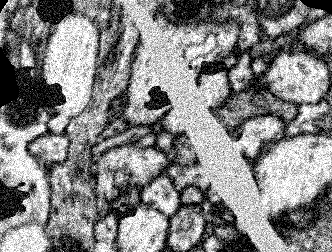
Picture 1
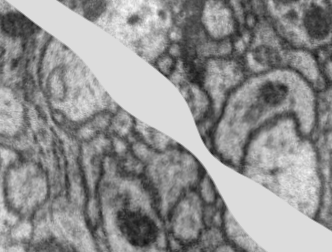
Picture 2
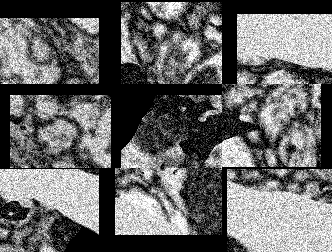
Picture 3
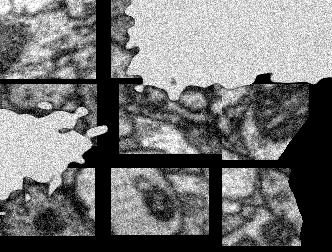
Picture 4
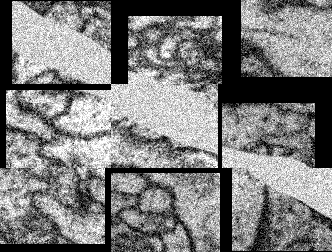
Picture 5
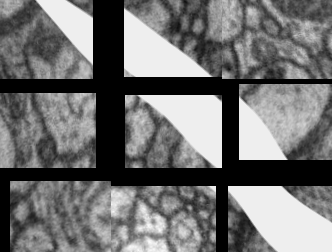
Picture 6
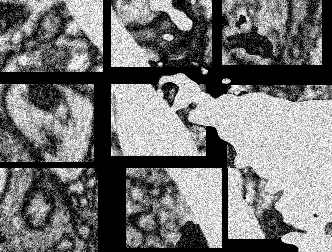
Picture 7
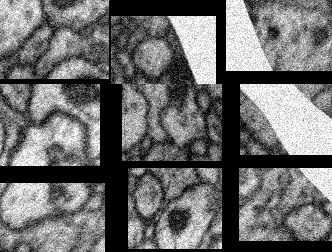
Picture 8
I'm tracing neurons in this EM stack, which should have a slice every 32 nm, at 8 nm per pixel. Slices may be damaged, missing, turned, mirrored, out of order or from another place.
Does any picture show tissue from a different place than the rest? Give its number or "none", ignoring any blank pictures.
5

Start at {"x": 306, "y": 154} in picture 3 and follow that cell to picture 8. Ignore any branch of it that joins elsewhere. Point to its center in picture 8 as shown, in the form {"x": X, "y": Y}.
{"x": 149, "y": 194}

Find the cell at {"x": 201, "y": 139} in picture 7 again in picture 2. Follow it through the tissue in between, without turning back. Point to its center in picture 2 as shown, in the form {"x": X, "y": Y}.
{"x": 174, "y": 172}

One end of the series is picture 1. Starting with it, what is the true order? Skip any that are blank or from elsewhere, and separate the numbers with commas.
1, 6, 4, 7, 3, 8, 2

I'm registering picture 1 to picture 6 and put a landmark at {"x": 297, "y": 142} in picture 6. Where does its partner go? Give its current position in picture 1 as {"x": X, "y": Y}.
{"x": 283, "y": 211}

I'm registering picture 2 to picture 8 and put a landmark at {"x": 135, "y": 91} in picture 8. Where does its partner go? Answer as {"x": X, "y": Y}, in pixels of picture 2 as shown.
{"x": 241, "y": 87}

